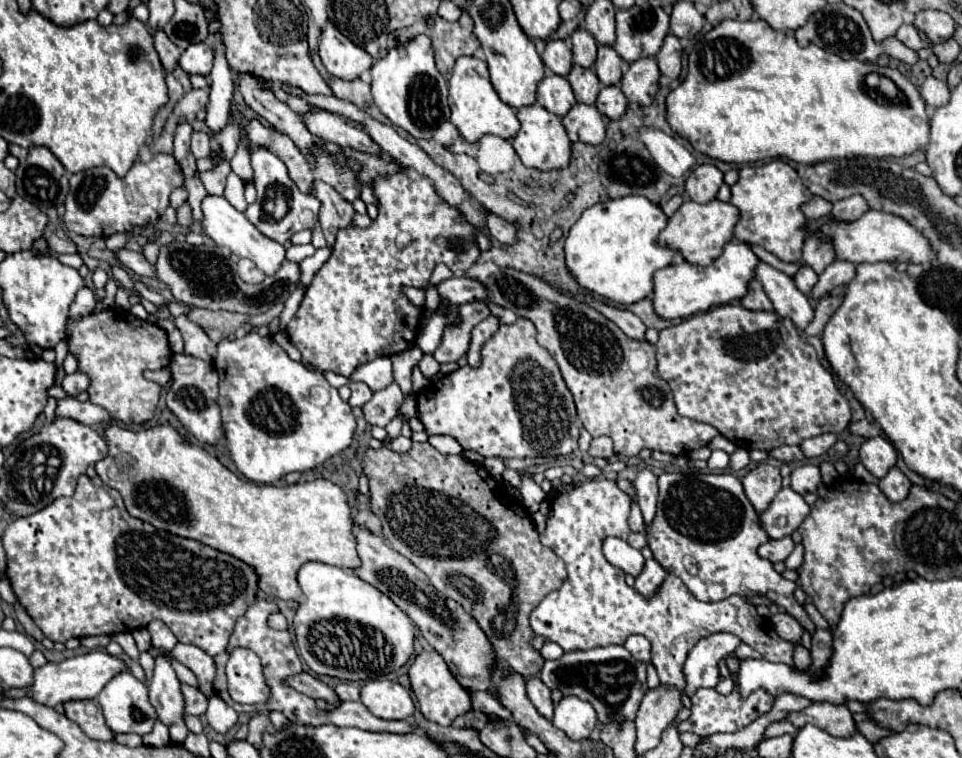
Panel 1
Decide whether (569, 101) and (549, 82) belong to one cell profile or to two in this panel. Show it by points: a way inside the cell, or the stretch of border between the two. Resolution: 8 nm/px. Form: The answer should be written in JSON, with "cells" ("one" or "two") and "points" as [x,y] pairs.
{"cells":"one","points":[[565,91]]}

